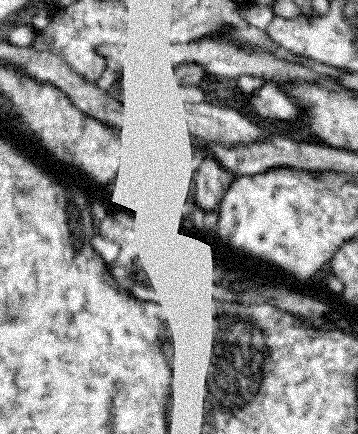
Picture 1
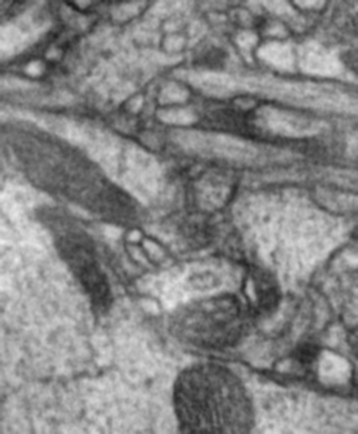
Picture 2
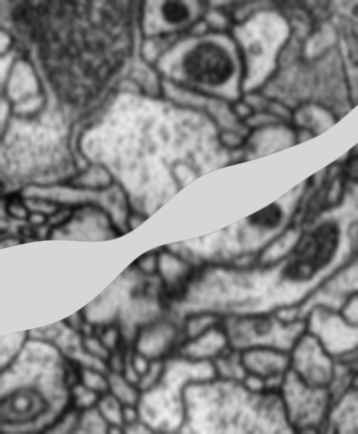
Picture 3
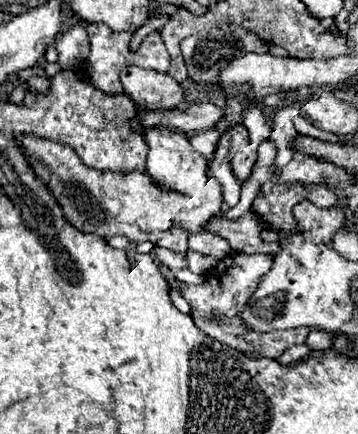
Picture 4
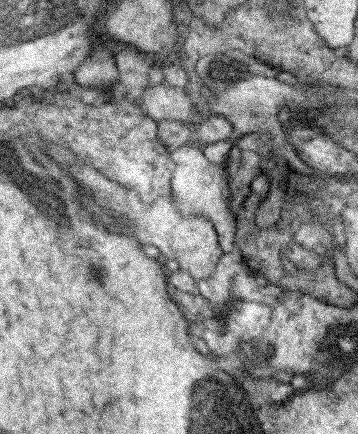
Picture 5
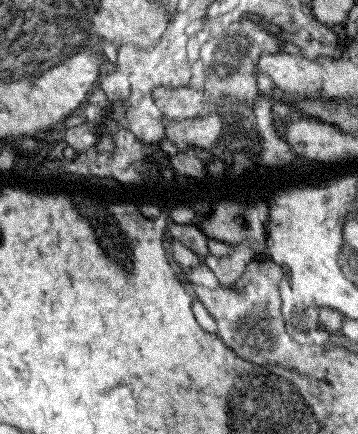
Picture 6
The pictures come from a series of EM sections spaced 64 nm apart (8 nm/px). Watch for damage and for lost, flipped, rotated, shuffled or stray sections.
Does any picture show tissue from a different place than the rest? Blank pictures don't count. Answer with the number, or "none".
3

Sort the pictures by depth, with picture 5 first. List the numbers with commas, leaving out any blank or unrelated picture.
5, 4, 6, 2, 1

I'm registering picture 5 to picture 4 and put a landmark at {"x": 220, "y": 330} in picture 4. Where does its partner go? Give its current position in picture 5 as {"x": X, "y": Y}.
{"x": 228, "y": 365}

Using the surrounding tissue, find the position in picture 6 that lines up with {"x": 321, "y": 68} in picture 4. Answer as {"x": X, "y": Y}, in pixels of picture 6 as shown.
{"x": 340, "y": 76}

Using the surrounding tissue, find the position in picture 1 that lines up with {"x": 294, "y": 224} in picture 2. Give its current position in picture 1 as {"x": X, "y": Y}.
{"x": 293, "y": 211}

